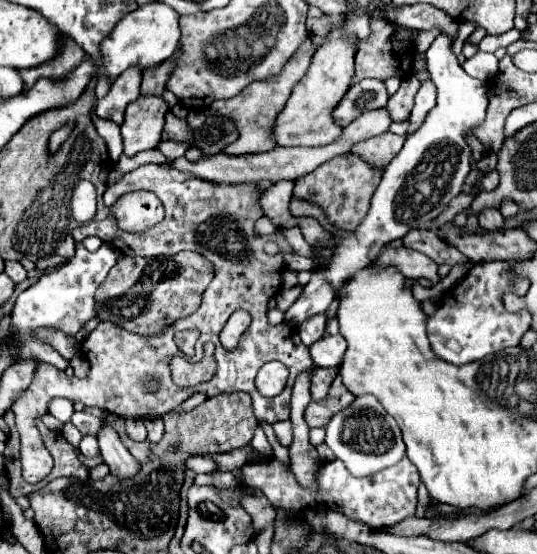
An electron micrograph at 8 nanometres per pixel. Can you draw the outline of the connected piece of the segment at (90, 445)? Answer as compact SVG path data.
M83 437L81 443L79 443L79 451L85 455L85 457L95 457L99 453L99 445L97 445L97 437Z

